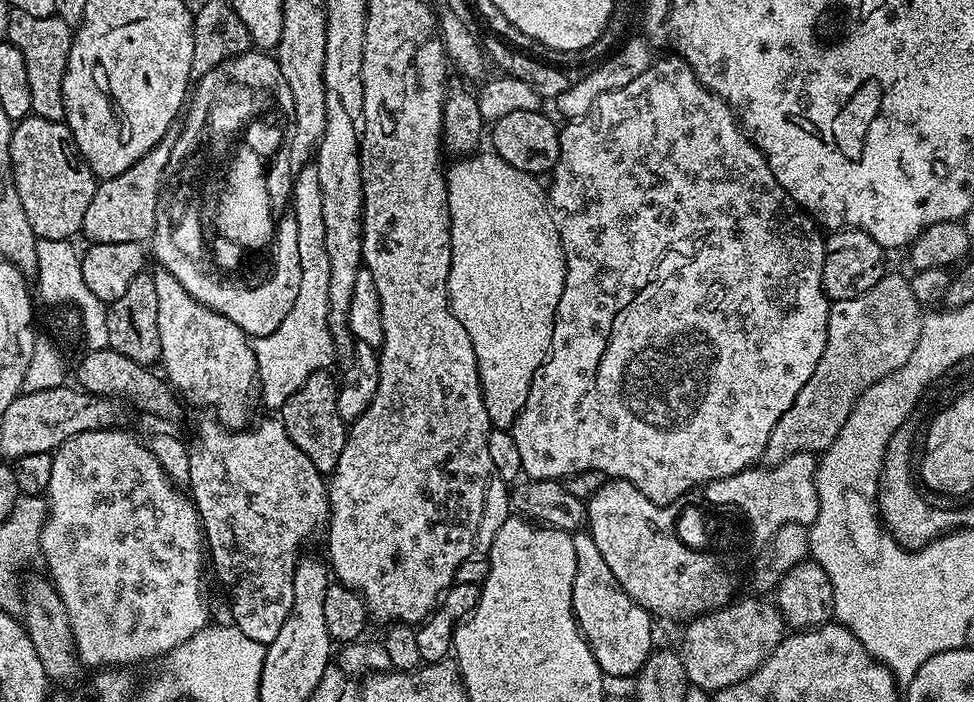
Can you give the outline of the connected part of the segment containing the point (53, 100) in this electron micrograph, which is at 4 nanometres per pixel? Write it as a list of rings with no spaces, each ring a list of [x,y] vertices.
[[[12,10],[8,13],[7,43],[18,46],[22,50],[22,58],[26,58],[27,81],[30,82],[30,106],[32,115],[47,120],[64,119],[64,103],[62,102],[62,78],[66,74],[66,62],[70,58],[70,46],[74,35],[73,25],[60,16],[34,18],[34,14],[22,14]]]

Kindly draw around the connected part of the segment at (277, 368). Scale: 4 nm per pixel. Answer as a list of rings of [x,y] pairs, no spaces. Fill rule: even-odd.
[[[309,162],[295,173],[291,183],[292,208],[290,214],[298,226],[298,262],[302,266],[302,283],[298,286],[298,298],[290,306],[290,314],[282,318],[282,326],[265,336],[257,336],[251,341],[256,355],[256,378],[258,396],[272,410],[279,408],[310,378],[310,374],[331,369],[332,360],[337,359],[336,347],[330,334],[328,315],[330,314],[330,254],[326,254],[326,222],[322,219],[322,182],[318,182],[318,170],[315,163]]]

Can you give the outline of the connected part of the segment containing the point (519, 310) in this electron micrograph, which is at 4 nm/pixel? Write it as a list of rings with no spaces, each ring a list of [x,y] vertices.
[[[480,150],[455,161],[456,165],[446,172],[448,181],[448,209],[450,210],[450,226],[452,227],[452,261],[450,262],[450,278],[448,279],[448,301],[452,303],[454,314],[462,326],[466,326],[466,334],[470,334],[470,342],[474,346],[474,354],[478,362],[480,385],[484,391],[486,414],[490,418],[493,429],[508,430],[518,418],[522,406],[526,402],[526,394],[530,394],[530,382],[534,382],[534,374],[544,367],[548,352],[552,349],[554,334],[554,318],[558,310],[558,302],[564,289],[564,245],[560,242],[560,229],[556,217],[550,207],[550,196],[540,185],[541,181],[528,172],[514,170],[510,162],[506,162],[491,150]]]

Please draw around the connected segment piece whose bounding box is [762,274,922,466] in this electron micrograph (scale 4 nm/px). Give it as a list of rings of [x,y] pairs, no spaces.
[[[885,274],[866,294],[849,300],[833,300],[828,310],[826,350],[810,374],[810,382],[798,390],[798,398],[778,418],[762,460],[765,465],[781,464],[799,452],[822,454],[838,438],[856,399],[882,378],[906,366],[906,358],[918,346],[922,305],[914,298],[911,279]]]

